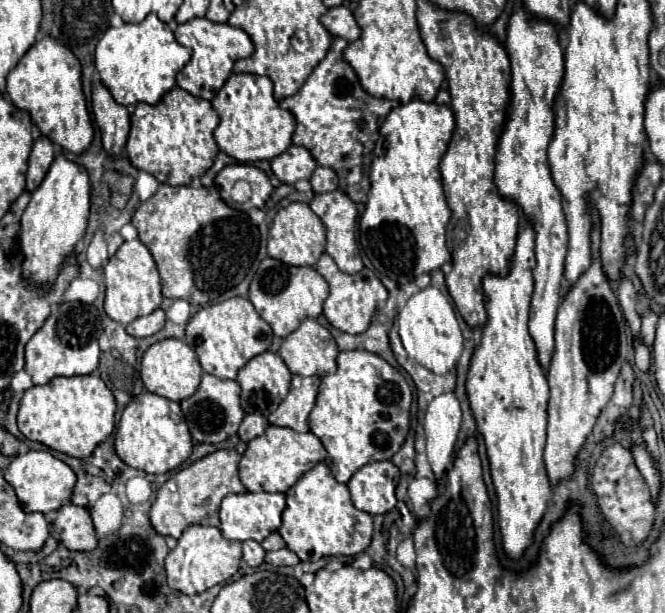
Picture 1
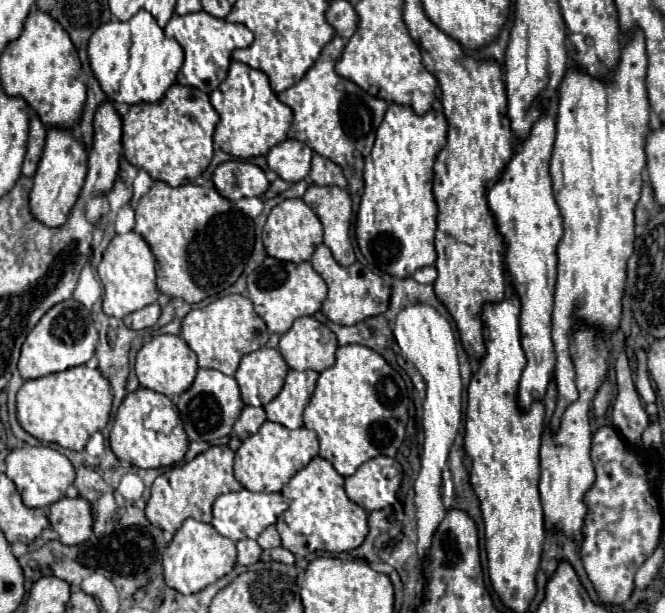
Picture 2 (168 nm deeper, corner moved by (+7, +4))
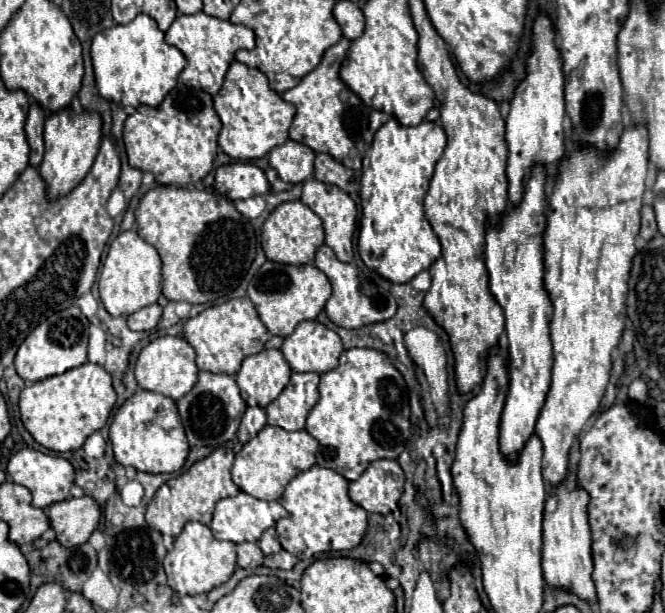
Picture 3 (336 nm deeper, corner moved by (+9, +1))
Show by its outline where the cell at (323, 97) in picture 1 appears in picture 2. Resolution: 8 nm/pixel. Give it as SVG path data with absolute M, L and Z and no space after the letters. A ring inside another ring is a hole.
M335 35L323 47L319 59L305 73L305 77L297 85L279 93L279 101L289 105L293 111L289 137L303 141L317 155L335 161L335 165L339 165L347 177L347 191L353 195L363 189L363 163L367 153L371 153L375 131L381 125L389 105L387 101L369 95L353 81L335 73L335 63L343 53L343 47L345 41Z

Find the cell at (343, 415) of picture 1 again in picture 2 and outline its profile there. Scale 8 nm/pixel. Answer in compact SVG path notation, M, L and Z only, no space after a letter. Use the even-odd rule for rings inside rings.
M343 345L337 347L335 357L335 365L319 375L303 421L319 437L319 457L327 459L339 475L347 477L361 463L377 455L395 457L405 439L409 397L403 377L373 349Z

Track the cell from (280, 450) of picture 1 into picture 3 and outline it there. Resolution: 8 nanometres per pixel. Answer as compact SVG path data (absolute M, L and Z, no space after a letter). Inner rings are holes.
M265 426L253 440L249 440L243 450L235 456L231 476L233 482L247 494L261 500L279 500L287 482L303 470L309 470L315 464L317 440L305 430L287 432L277 426Z

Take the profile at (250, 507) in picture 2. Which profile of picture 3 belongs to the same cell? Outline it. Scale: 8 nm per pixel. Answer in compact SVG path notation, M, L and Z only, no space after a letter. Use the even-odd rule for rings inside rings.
M239 492L233 498L223 498L217 502L213 522L211 522L211 532L217 540L231 540L235 544L257 542L267 528L275 526L275 522L279 518L285 518L287 514L289 512L279 502L267 502L267 500L253 498L247 492Z

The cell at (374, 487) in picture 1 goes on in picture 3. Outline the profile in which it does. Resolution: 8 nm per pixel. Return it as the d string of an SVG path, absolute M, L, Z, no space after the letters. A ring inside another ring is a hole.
M375 460L361 474L349 482L349 498L368 513L389 514L399 508L405 474L397 460Z

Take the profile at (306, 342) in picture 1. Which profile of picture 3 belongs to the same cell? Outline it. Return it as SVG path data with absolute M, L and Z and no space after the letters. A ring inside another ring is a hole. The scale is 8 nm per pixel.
M305 320L285 338L281 352L293 372L325 374L337 368L343 344L337 332L317 320Z

